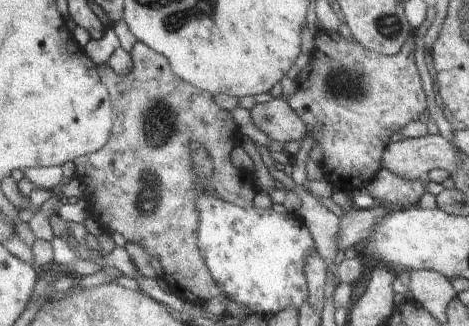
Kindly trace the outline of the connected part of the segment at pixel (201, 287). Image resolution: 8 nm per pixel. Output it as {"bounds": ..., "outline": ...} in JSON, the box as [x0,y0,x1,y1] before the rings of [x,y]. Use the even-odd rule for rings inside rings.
{"bounds":[75,41,258,305],"outline":[[[137,41],[132,50],[133,69],[129,75],[119,75],[110,65],[98,66],[102,82],[109,87],[115,112],[113,133],[109,143],[96,152],[77,158],[75,179],[80,181],[84,189],[86,200],[90,206],[90,217],[99,222],[107,232],[118,232],[126,241],[140,243],[162,266],[166,284],[176,296],[194,305],[203,305],[220,294],[224,294],[222,287],[216,282],[209,266],[206,264],[199,247],[199,212],[193,200],[197,192],[197,177],[193,169],[190,144],[202,143],[213,158],[215,171],[209,179],[213,191],[218,198],[228,203],[246,207],[254,207],[254,194],[258,186],[255,175],[246,169],[239,169],[232,164],[230,154],[240,141],[245,139],[239,126],[229,111],[220,108],[212,93],[195,87],[174,74],[169,58],[158,51],[152,50],[145,42]],[[190,102],[198,102],[202,110],[206,110],[206,118],[202,126],[188,126],[184,108]]]}

